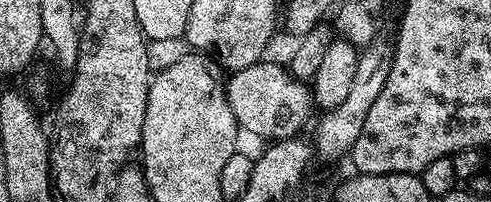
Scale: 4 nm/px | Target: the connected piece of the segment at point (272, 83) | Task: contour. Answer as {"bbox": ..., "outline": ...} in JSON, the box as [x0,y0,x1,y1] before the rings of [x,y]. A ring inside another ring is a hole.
{"bbox":[225,60,312,140],"outline":[[[259,60],[248,68],[235,70],[225,83],[226,98],[239,127],[258,138],[281,140],[293,138],[310,118],[312,94],[305,83],[295,80],[285,65]]]}

